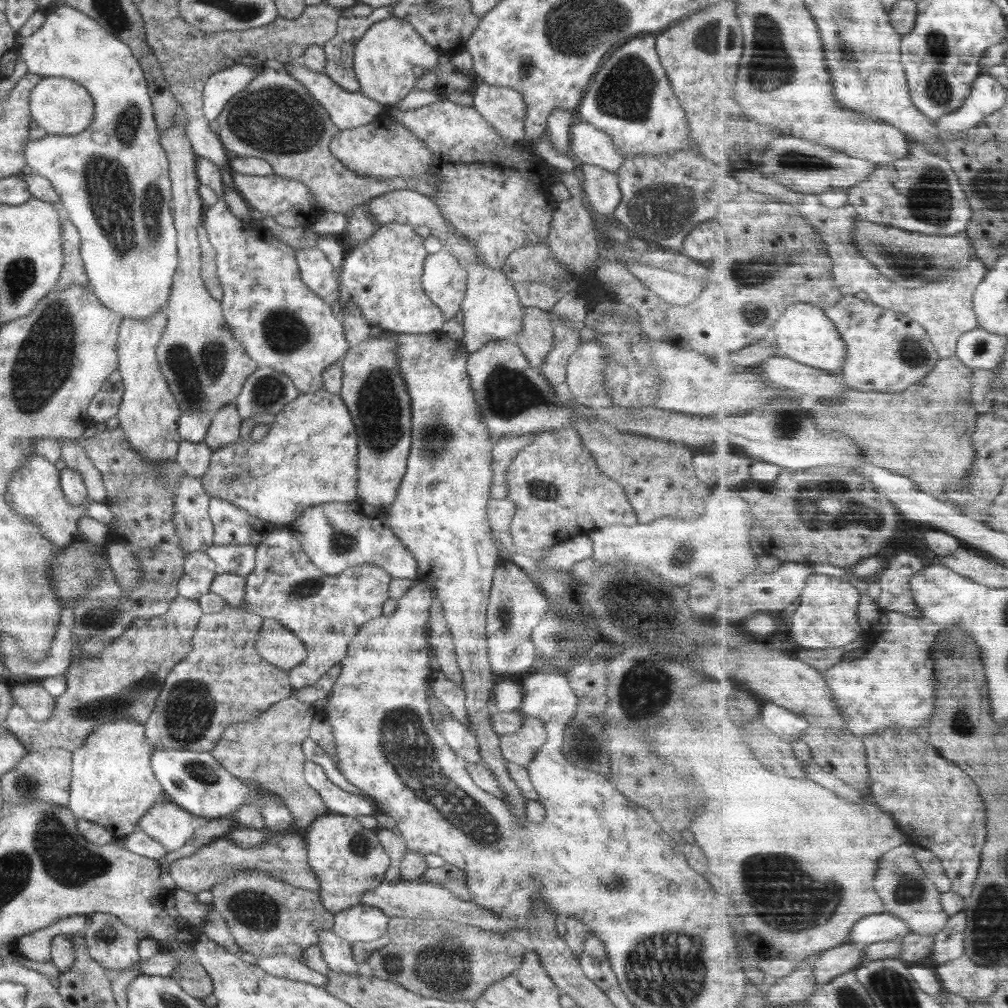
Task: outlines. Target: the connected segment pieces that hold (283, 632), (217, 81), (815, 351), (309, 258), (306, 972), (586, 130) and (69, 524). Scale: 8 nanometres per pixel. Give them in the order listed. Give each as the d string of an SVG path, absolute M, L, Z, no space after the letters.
M264 619L255 642L258 655L284 672L289 672L306 660L304 643L276 620Z
M237 64L220 69L218 72L211 74L206 81L204 90L202 91L202 110L204 117L209 122L217 120L228 101L239 92L242 92L252 79L257 77L257 70L248 65Z
M798 303L786 309L786 312L778 319L773 336L778 338L780 350L784 350L784 356L790 356L794 360L800 360L804 364L812 364L816 368L838 374L848 360L849 350L847 341L842 338L837 324L821 306L810 303Z
M302 248L296 250L296 262L299 266L299 273L304 284L314 293L317 294L324 302L330 306L339 298L340 279L339 273L334 271L332 263L327 260L326 256L316 248Z
M284 955L274 956L248 956L247 961L264 972L274 976L289 978L290 980L313 984L318 988L325 988L329 978L306 966L302 961Z
M576 118L570 122L568 142L570 143L570 153L574 154L576 159L580 159L584 165L596 165L604 170L609 170L608 172L612 172L614 176L618 176L617 170L623 163L623 158L606 132L600 132L598 128L594 129L594 126L590 126L588 122Z
M39 454L30 455L25 463L16 469L7 484L7 498L14 512L25 516L39 528L43 536L60 547L67 547L72 542L78 532L79 518L87 512L87 506L77 507L68 502L61 489L57 466Z

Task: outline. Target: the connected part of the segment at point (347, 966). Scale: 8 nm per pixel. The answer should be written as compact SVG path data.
M330 928L319 930L317 945L322 951L329 970L339 972L340 974L359 974L359 962L353 955L352 944L340 938Z

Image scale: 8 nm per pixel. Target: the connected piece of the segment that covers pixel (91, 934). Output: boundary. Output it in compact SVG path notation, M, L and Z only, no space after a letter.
M95 912L84 936L90 956L107 971L124 970L142 960L138 943L143 936L117 916Z

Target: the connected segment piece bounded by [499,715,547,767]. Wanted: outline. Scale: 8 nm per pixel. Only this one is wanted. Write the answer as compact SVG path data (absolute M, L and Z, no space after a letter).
M526 715L523 723L522 728L516 734L500 735L499 747L506 761L526 767L530 761L533 761L535 752L546 742L547 733L543 722L539 718Z

